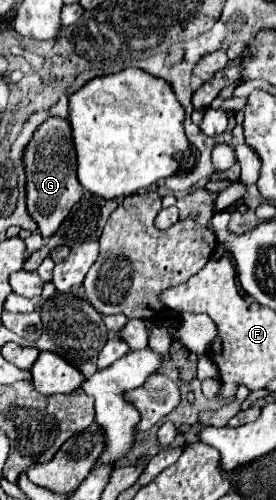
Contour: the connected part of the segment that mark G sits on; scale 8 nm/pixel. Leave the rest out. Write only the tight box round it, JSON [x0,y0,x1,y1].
[22,116,84,238]

